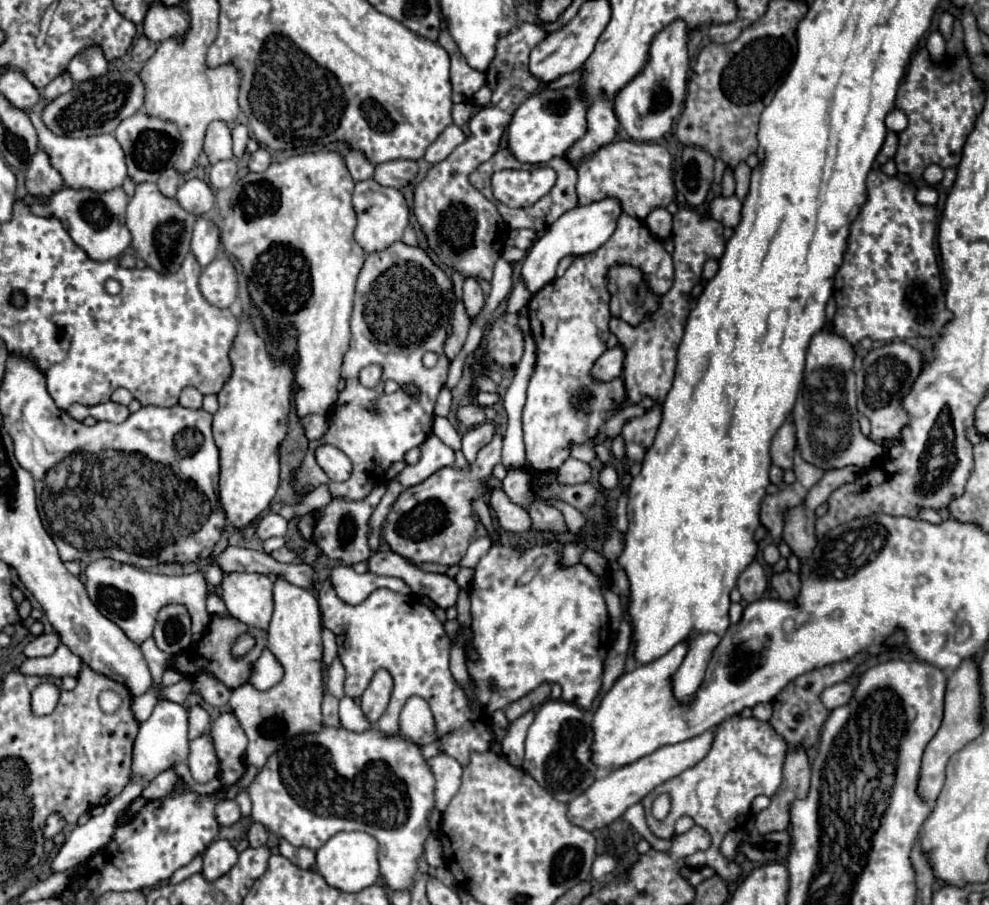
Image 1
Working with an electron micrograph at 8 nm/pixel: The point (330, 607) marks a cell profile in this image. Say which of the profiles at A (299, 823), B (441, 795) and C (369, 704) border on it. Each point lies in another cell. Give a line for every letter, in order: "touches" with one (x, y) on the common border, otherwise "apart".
A: touches (384, 731)
B: touches (453, 757)
C: touches (390, 691)

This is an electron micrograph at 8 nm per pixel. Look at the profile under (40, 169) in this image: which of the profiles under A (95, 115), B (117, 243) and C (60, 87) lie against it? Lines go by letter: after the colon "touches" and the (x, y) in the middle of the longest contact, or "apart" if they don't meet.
A: apart
B: touches (55, 192)
C: apart

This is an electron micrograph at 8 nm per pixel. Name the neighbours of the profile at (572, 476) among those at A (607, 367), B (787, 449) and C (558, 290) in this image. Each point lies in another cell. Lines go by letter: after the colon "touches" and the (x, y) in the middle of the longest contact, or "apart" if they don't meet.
A: apart
B: apart
C: touches (562, 463)

